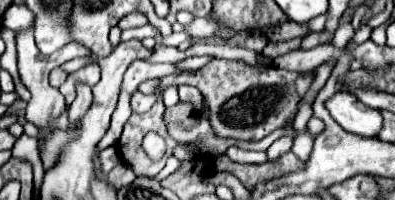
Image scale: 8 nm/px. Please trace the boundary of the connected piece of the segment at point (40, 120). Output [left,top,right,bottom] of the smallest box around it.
[16,28,90,146]

